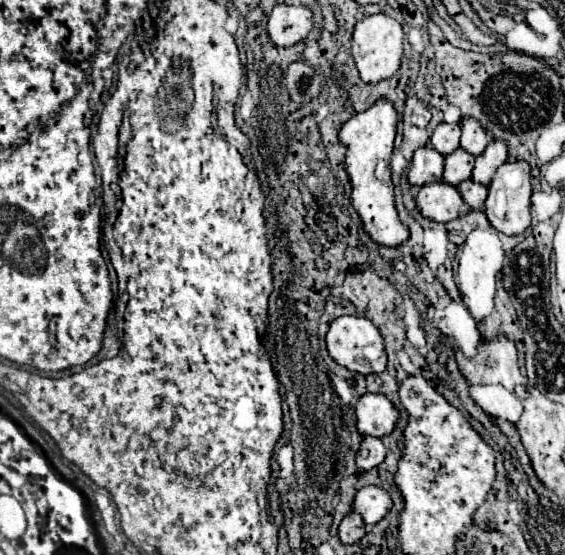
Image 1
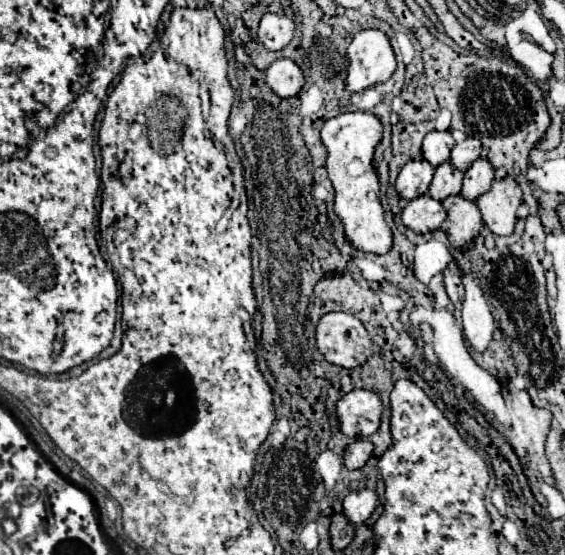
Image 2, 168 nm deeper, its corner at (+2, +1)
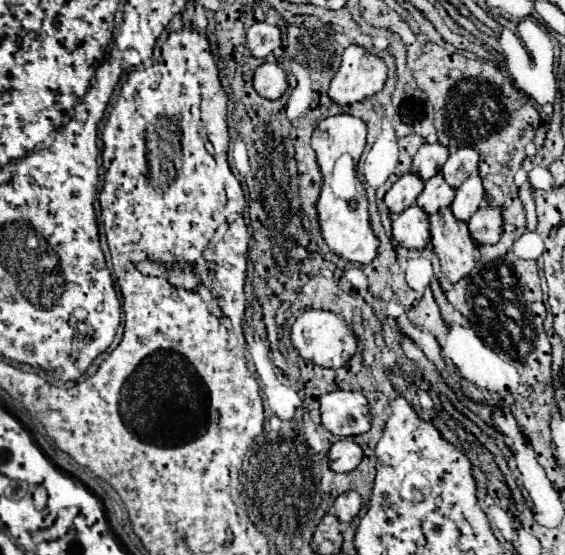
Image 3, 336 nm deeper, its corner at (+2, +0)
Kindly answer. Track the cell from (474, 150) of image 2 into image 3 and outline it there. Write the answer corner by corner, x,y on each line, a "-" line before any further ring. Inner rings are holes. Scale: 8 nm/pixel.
460,148
452,152
442,166
442,176
452,188
458,188
472,172
478,172
478,154
472,148

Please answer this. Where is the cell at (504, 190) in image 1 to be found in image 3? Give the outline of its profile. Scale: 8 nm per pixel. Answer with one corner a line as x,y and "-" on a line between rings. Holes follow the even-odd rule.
482,204
468,220
468,228
476,244
496,244
502,236
502,210

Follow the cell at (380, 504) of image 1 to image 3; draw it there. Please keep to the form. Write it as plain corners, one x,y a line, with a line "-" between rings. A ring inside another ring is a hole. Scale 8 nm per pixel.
344,492
334,500
334,514
340,522
352,522
362,508
362,498
356,492

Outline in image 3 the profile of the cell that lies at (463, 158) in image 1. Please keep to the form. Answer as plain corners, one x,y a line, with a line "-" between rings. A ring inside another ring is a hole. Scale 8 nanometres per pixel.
436,174
426,182
422,194
416,198
416,204
426,214
436,214
440,208
448,208
452,200
454,200
454,188
450,188
446,180
440,174

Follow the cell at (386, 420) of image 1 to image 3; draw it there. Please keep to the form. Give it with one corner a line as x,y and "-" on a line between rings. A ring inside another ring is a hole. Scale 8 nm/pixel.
336,390
320,398
322,424
334,436
358,436
370,430
368,400
362,392

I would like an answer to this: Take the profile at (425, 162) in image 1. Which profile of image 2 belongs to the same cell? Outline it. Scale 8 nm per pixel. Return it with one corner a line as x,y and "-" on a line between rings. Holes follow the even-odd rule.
426,159
408,161
396,179
396,191
400,199
416,199
424,195
430,187
434,171
436,169

